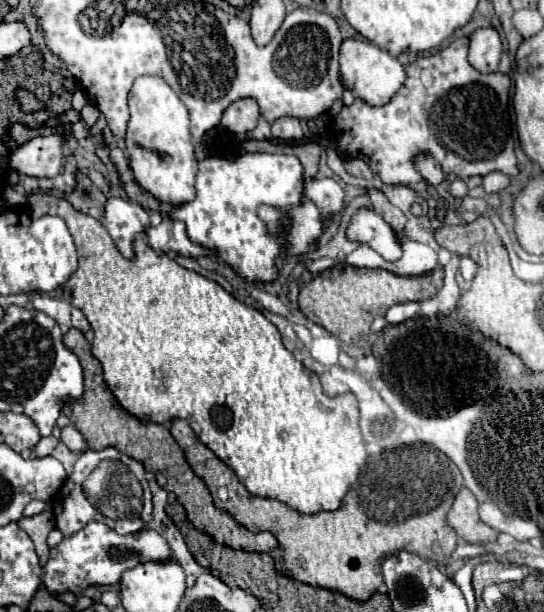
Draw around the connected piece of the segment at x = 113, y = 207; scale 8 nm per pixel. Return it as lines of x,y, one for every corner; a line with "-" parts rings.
109,199
105,203
105,215
103,224
121,251
125,259
135,259
135,237
145,233
145,229
151,225
149,213
131,201
125,199

